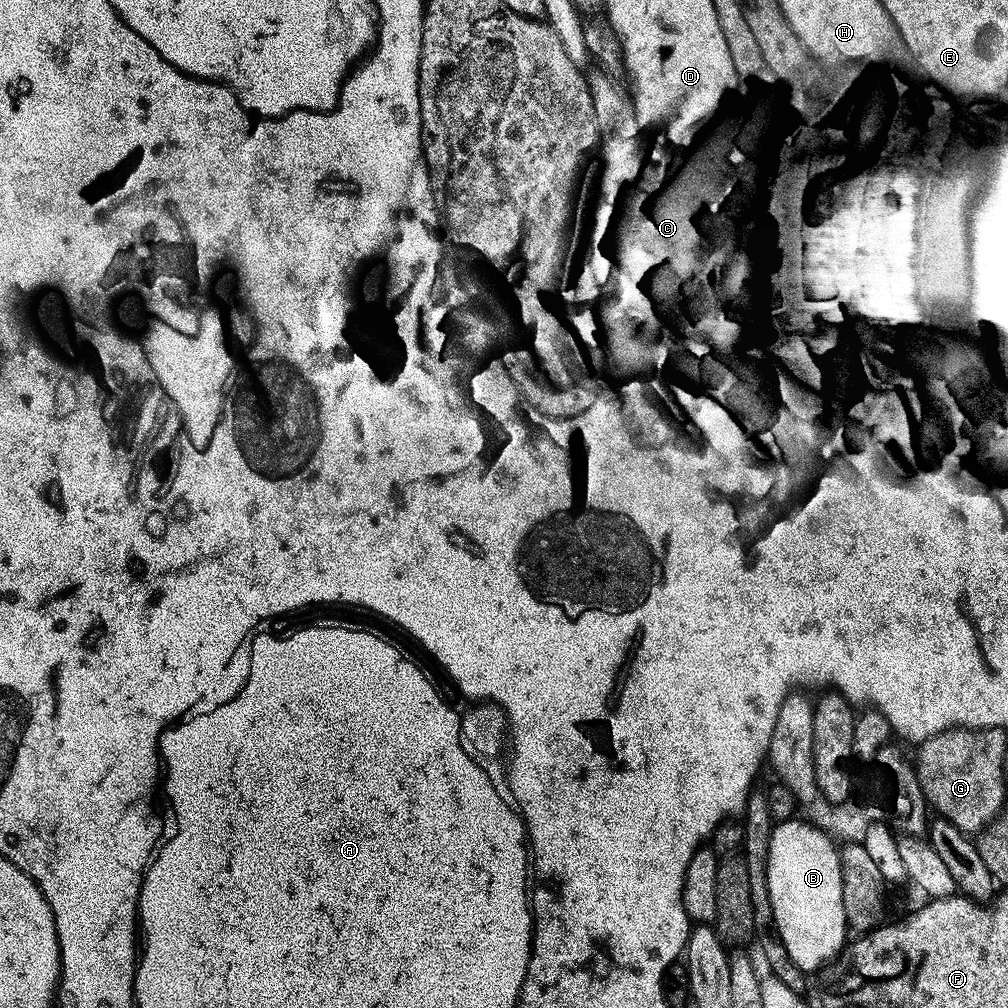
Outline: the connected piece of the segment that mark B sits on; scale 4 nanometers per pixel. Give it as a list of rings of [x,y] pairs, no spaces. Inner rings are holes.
[[[801,818],[777,823],[770,838],[768,855],[768,889],[774,922],[790,958],[805,974],[816,974],[829,962],[835,961],[845,947],[844,932],[849,931],[846,914],[842,910],[842,862],[837,841],[822,829]]]

